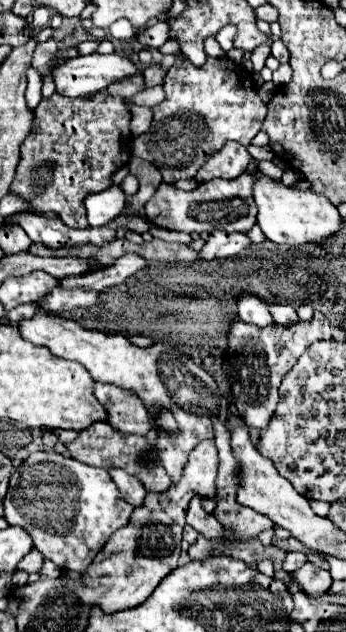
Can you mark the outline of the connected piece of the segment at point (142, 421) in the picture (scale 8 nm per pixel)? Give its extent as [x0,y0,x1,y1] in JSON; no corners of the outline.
[95,384,149,434]

